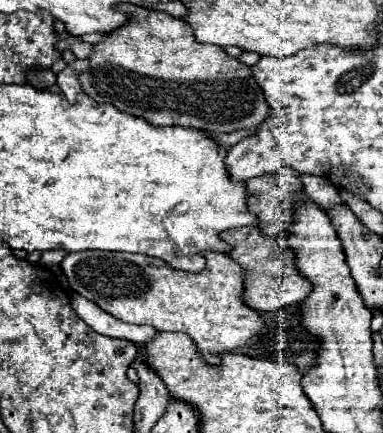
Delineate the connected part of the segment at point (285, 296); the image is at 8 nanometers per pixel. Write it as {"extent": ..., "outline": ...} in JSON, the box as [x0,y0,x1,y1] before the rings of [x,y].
{"extent":[221,227,311,311],"outline":[[[241,227],[241,229],[229,229],[221,233],[221,239],[231,245],[231,251],[227,253],[233,261],[237,261],[243,269],[243,299],[245,303],[255,311],[277,311],[287,305],[301,303],[307,295],[311,285],[297,273],[293,251],[283,249],[285,235],[279,237],[261,237],[257,227]]]}

